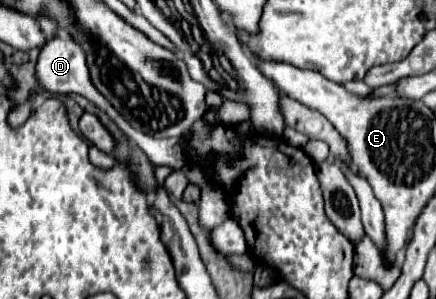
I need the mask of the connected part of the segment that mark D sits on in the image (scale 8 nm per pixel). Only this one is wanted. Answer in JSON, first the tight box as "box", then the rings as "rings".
{"box":[37,35,113,113],"rings":[[[53,35],[51,39],[47,39],[47,43],[41,49],[39,61],[37,61],[37,79],[39,79],[41,87],[45,87],[53,95],[77,93],[77,95],[83,95],[85,99],[89,99],[91,103],[95,103],[99,109],[103,109],[107,113],[113,111],[113,107],[107,103],[107,99],[103,99],[103,95],[93,87],[91,77],[89,77],[89,67],[85,61],[85,53],[73,39],[63,39],[59,35]]]}

